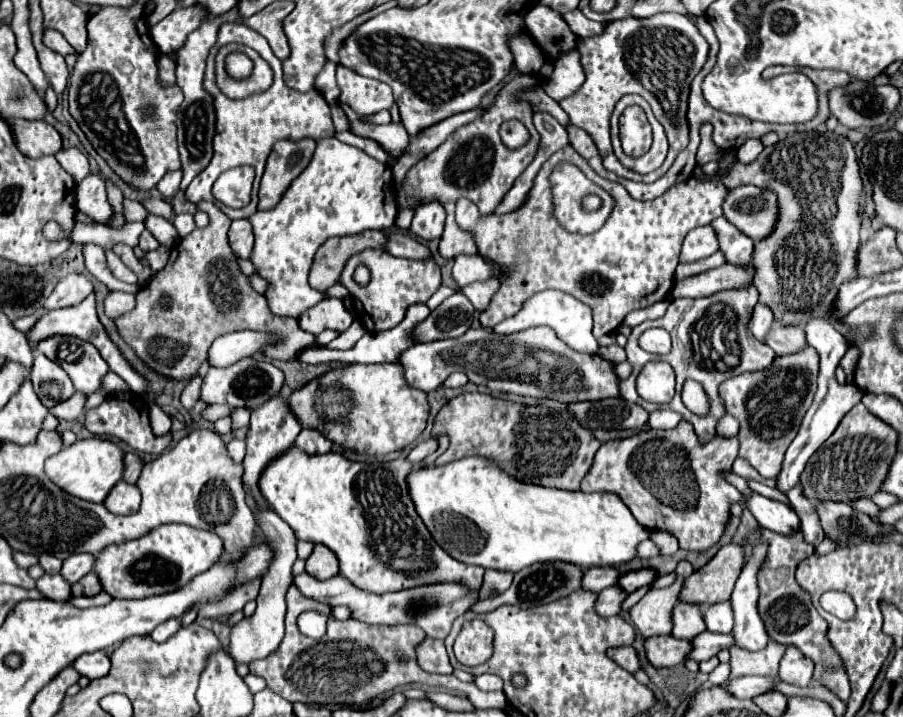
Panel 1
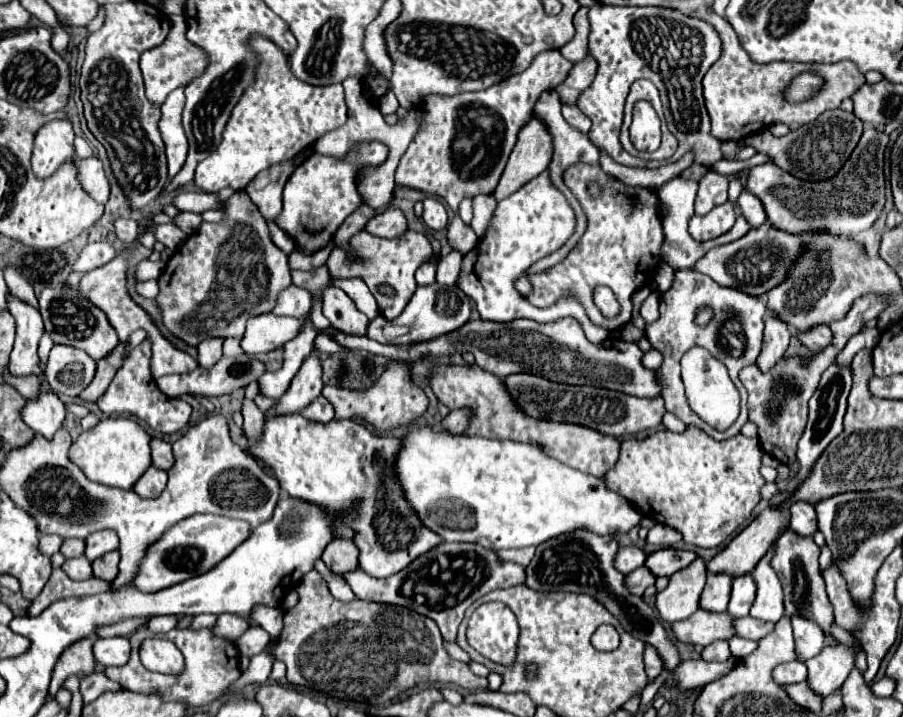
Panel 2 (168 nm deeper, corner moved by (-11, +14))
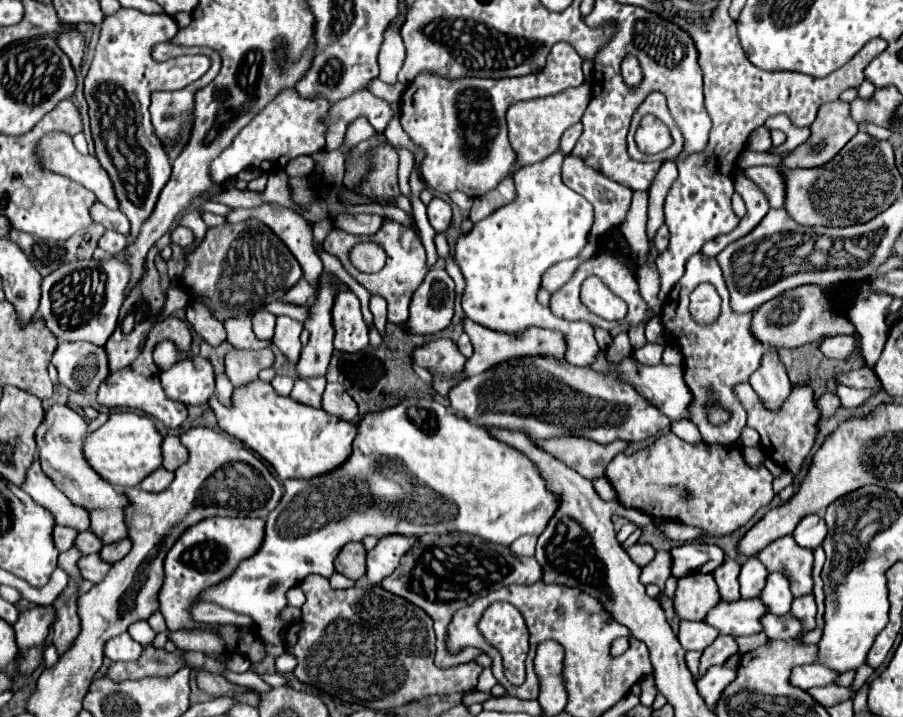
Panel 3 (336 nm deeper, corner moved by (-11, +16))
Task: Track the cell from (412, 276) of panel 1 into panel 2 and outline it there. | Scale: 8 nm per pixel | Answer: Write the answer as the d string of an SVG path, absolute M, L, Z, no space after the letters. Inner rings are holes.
M408 230L402 238L394 238L394 240L386 240L386 238L376 238L368 232L358 232L350 238L350 248L352 252L356 254L356 260L348 258L348 252L346 250L340 250L340 248L334 248L330 258L326 260L326 266L332 274L332 278L364 278L366 286L370 288L370 292L374 294L376 302L378 302L378 310L384 318L388 320L394 320L398 314L402 314L402 310L406 308L406 302L410 302L414 290L416 290L416 282L414 282L414 272L426 264L426 262L432 262L438 266L440 258L438 254L432 250L428 238L420 232L412 232ZM380 284L388 284L394 294L392 296L386 296L378 290Z

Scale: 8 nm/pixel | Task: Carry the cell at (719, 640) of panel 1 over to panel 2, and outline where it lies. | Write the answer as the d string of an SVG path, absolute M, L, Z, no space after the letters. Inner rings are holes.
M744 616L744 618L736 618L736 620L732 622L732 628L734 628L734 634L740 636L740 638L760 640L760 638L764 638L766 634L770 634L770 628L774 628L774 624L756 620L756 618L752 618L752 616Z

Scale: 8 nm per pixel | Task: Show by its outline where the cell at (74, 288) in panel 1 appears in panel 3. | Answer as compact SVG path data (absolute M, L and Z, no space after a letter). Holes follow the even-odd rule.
M106 230L104 236L100 238L98 246L104 248L110 256L112 256L112 254L118 254L118 252L126 246L126 236L120 234L120 232L114 232L114 230Z

